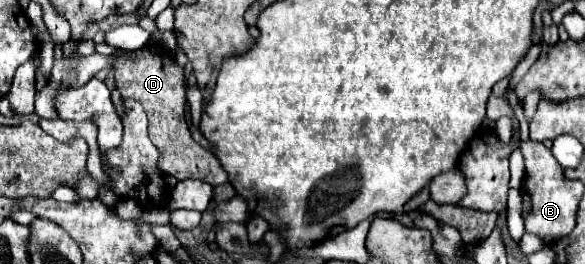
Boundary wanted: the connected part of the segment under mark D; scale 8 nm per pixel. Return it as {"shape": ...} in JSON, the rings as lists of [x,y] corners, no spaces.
{"shape":[[[147,43],[147,47],[139,49],[139,61],[137,63],[121,63],[117,61],[119,55],[125,51],[119,51],[115,57],[115,85],[119,93],[125,99],[135,99],[143,105],[147,117],[149,117],[149,139],[159,149],[159,169],[165,175],[173,175],[175,179],[199,179],[209,185],[221,185],[227,183],[227,171],[221,167],[219,159],[205,151],[193,137],[183,117],[185,107],[185,89],[183,89],[183,69],[177,65],[177,61],[163,51],[159,45]]]}

